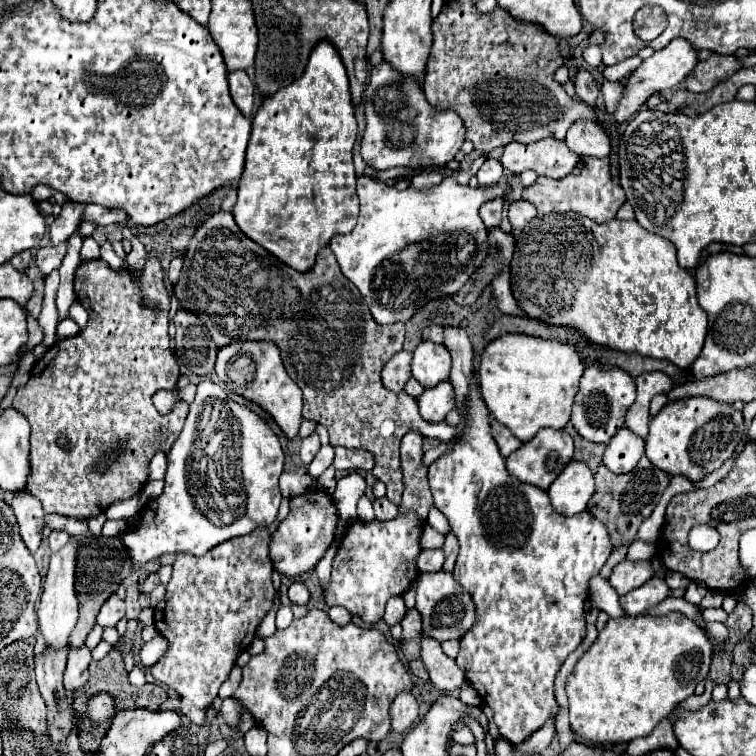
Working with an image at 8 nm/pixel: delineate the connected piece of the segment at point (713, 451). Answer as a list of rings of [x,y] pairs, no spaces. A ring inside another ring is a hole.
[[[712,398],[672,400],[650,420],[646,456],[656,468],[664,470],[670,476],[702,480],[732,456],[744,432],[742,412],[732,404],[722,404]]]

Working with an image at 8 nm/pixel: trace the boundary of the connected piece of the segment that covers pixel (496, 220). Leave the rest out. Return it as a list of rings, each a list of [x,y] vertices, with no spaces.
[[[498,198],[496,200],[490,200],[490,202],[486,202],[482,206],[480,214],[482,214],[482,220],[484,220],[484,224],[486,224],[488,230],[500,226],[500,222],[502,222],[502,206],[504,206],[504,200],[502,198],[500,200]]]

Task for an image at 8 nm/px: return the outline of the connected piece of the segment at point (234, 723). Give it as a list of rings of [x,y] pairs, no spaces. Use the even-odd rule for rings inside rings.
[[[226,698],[226,700],[222,702],[222,710],[220,710],[220,714],[224,716],[226,724],[228,724],[232,730],[238,728],[238,722],[240,722],[240,708],[242,708],[242,704],[234,702],[232,698]]]

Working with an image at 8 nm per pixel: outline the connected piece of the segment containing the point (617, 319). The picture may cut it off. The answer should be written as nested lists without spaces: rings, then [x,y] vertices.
[[[564,212],[536,216],[516,234],[516,250],[510,262],[512,292],[528,316],[542,318],[554,326],[576,326],[602,346],[626,354],[642,354],[650,358],[670,360],[682,370],[698,358],[706,330],[706,312],[696,302],[694,274],[676,262],[674,244],[658,234],[646,232],[636,220],[592,222],[586,216]]]

